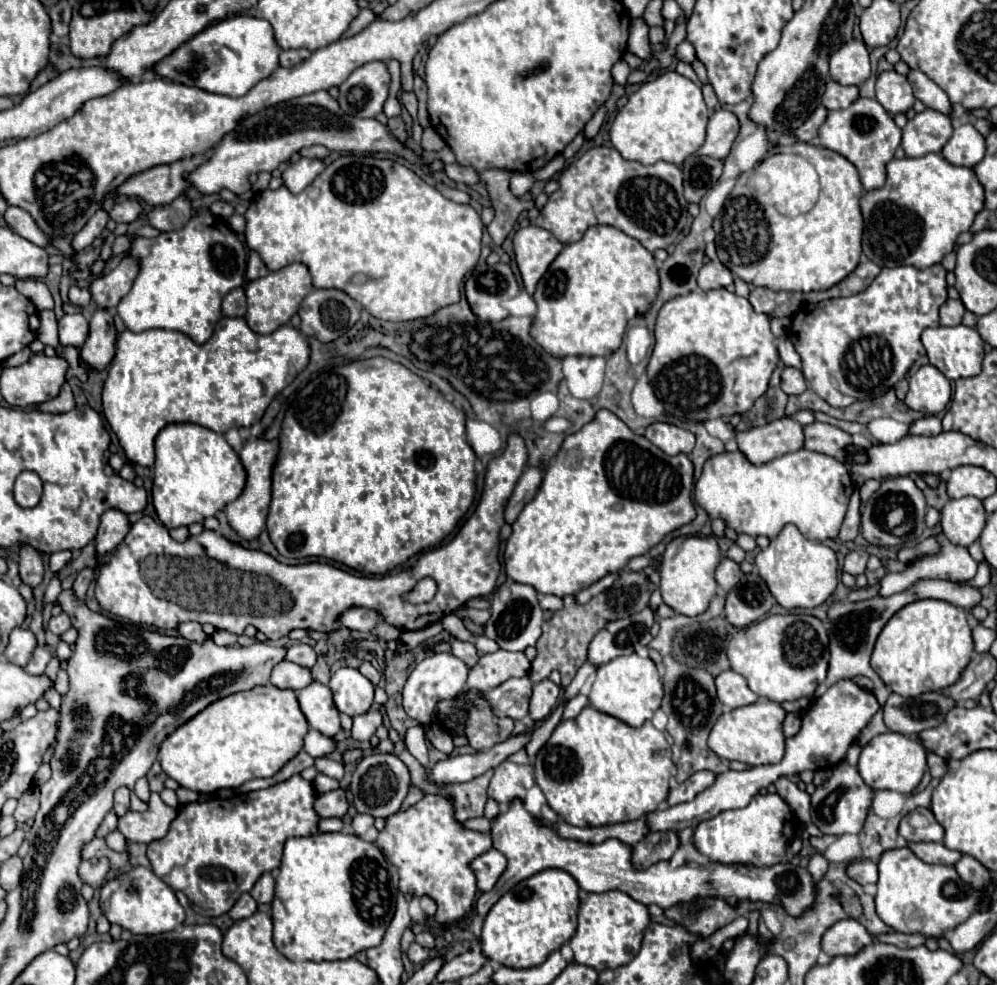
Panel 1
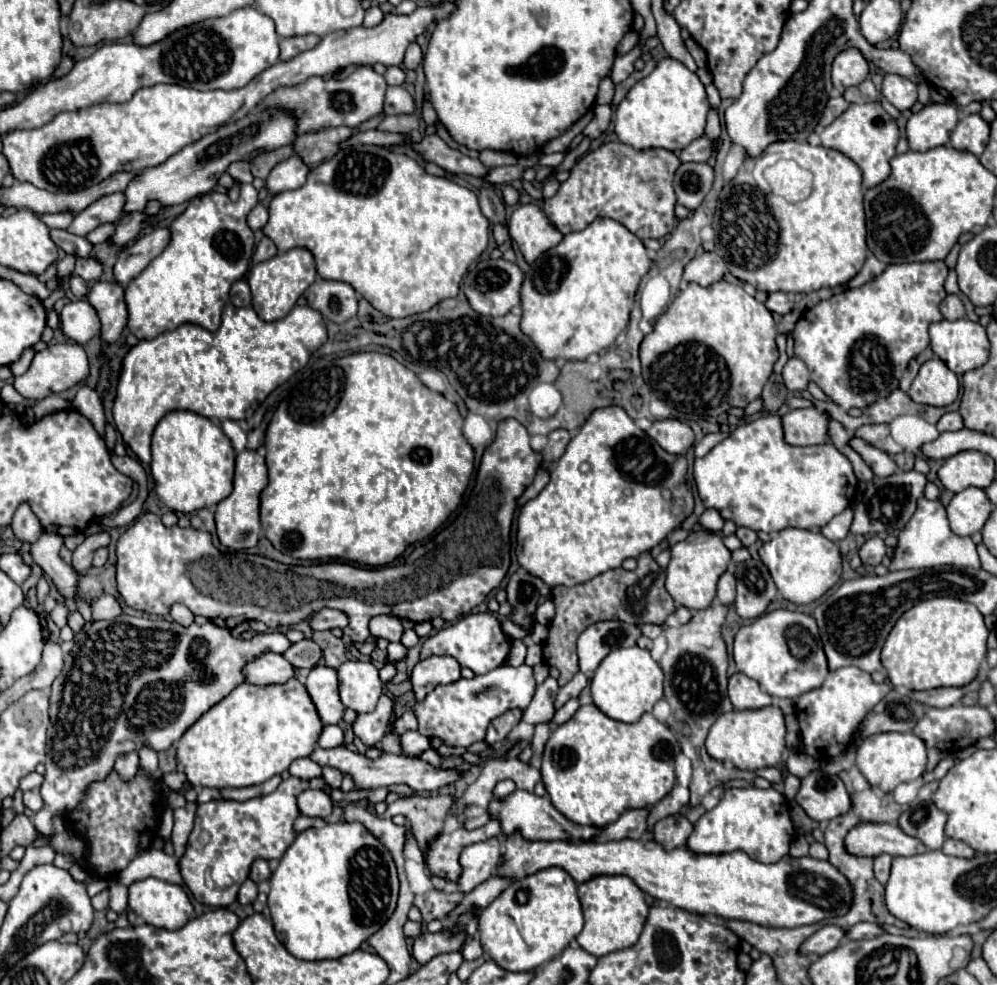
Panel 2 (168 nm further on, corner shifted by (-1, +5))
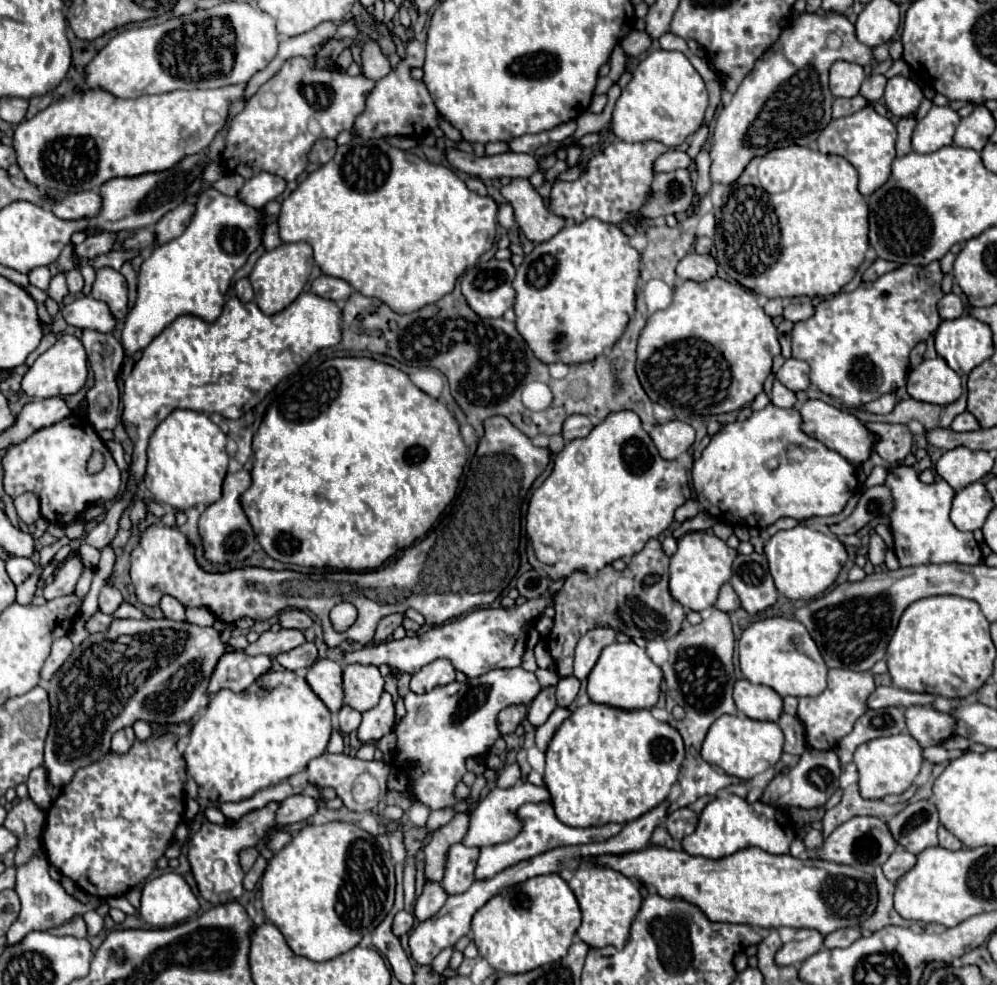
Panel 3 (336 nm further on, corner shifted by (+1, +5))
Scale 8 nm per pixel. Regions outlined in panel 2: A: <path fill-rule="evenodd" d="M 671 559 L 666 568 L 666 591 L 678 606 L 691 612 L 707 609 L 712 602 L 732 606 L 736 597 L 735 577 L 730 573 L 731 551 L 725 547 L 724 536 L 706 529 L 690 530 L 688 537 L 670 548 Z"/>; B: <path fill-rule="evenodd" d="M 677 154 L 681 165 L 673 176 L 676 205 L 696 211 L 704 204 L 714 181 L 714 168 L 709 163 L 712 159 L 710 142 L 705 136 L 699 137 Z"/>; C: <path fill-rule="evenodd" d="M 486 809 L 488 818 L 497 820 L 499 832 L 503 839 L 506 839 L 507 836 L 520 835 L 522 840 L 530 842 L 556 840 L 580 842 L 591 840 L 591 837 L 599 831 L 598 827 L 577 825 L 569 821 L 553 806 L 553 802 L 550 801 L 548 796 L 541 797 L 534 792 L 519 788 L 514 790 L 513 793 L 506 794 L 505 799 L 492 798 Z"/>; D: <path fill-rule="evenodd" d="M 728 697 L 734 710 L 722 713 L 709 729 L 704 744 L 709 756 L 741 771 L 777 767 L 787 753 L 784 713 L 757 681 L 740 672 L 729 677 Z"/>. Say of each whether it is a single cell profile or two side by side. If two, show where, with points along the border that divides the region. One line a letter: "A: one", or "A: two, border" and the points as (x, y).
A: two, border (729, 570), (717, 581), (716, 600)
B: two, border (708, 162), (689, 161), (681, 164)
C: one
D: two, border (774, 703), (761, 708), (734, 710)

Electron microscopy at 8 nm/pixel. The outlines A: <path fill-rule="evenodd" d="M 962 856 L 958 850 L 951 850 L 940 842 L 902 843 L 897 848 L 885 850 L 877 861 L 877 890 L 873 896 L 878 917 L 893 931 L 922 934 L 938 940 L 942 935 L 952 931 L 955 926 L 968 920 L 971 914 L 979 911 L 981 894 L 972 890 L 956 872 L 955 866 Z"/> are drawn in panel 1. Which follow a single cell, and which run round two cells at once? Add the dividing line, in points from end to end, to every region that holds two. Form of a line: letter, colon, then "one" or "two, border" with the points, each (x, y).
A: two, border (905, 844), (927, 863), (942, 863), (954, 867)

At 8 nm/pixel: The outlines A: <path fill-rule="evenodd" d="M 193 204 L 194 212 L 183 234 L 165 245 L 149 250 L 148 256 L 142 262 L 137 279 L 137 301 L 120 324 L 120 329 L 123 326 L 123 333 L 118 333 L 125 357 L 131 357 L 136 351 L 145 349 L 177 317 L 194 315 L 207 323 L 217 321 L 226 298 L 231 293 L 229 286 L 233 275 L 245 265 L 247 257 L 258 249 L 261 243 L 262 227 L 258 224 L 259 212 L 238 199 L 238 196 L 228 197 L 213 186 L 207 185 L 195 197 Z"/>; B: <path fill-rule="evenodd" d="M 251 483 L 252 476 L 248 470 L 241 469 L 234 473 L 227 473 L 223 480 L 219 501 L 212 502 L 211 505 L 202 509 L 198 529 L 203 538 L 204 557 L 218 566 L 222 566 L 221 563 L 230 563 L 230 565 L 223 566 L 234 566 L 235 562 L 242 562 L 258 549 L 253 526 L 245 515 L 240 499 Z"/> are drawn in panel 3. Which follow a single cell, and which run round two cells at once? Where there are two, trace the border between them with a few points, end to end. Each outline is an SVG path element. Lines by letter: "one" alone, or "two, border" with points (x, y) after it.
A: one
B: one

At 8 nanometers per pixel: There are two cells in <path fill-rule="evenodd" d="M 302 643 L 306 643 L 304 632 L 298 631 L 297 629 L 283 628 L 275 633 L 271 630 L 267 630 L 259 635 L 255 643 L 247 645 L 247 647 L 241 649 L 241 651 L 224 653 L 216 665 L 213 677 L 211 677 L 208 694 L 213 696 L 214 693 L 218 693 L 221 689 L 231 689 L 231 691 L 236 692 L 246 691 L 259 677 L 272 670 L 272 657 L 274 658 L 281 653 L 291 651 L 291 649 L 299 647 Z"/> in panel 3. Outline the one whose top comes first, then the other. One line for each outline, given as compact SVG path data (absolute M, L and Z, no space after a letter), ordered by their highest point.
M283 628L280 631L273 632L267 630L259 635L255 643L247 645L241 652L248 656L265 654L270 657L277 657L281 653L286 653L306 643L304 632L297 629Z
M240 650L224 653L211 677L208 694L213 696L221 689L231 689L236 692L246 691L259 677L272 670L271 660L272 657L265 654L251 657Z

